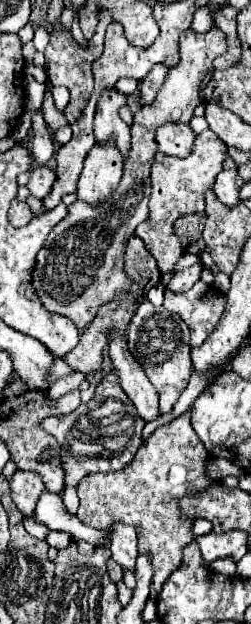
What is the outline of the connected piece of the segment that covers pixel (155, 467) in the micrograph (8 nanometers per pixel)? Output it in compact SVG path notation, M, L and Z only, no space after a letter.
M189 413L177 417L175 421L155 429L145 445L139 447L135 459L121 471L93 473L87 475L79 487L79 511L77 517L83 525L93 529L109 529L115 521L125 521L137 529L139 555L149 555L153 565L151 599L157 599L165 579L179 567L181 553L191 539L193 519L179 517L179 499L185 493L199 493L211 485L205 477L207 449L199 443L197 433L191 427Z

